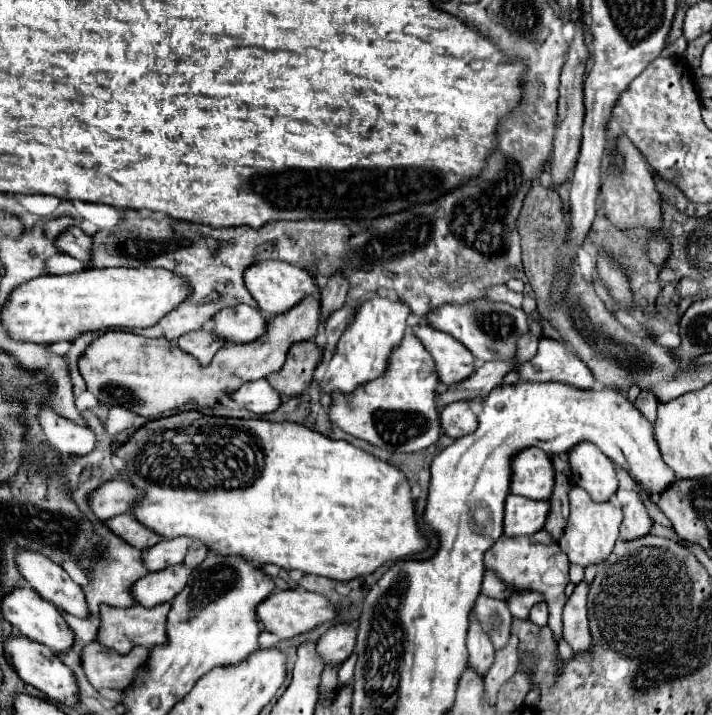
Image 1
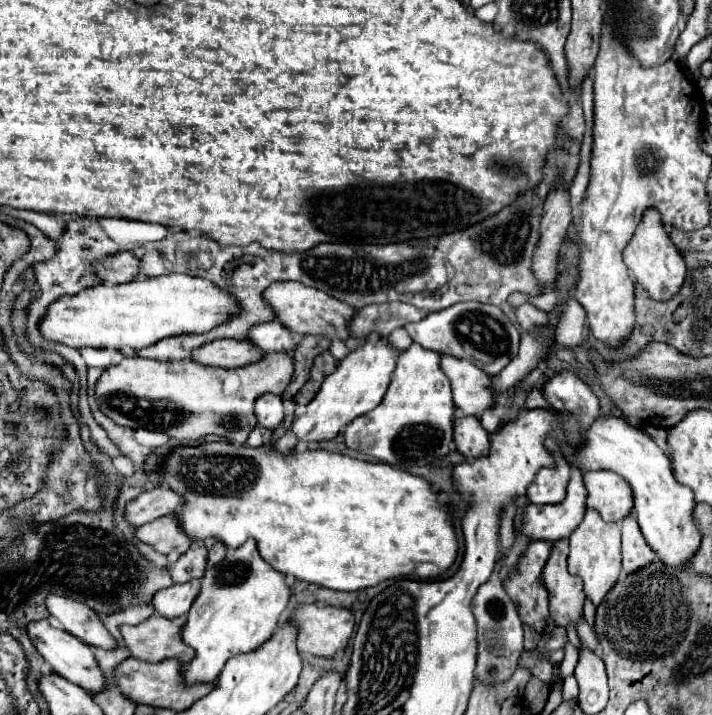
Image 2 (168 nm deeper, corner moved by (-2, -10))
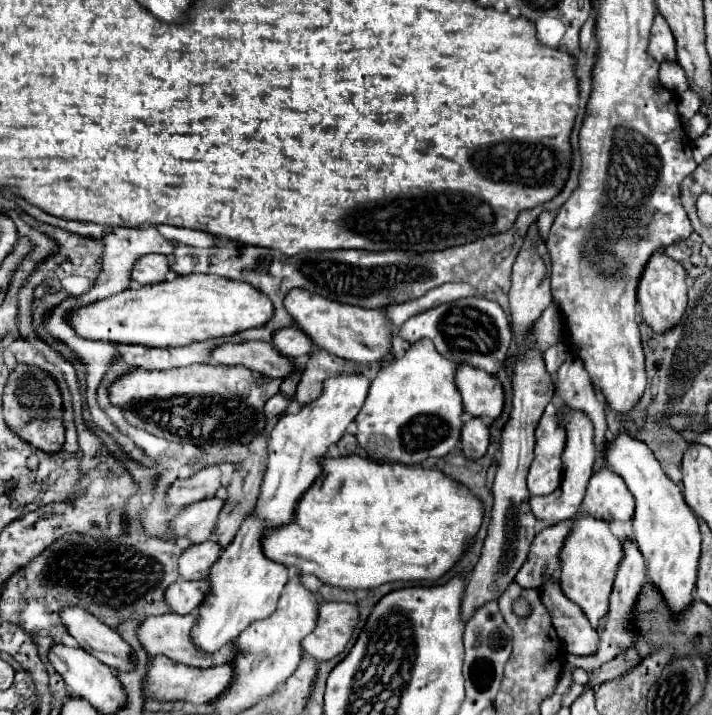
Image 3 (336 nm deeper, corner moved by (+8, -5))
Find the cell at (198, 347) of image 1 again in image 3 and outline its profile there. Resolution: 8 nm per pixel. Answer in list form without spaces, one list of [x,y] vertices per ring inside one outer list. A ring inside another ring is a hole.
[[[239,342],[239,344],[221,344],[209,354],[209,364],[243,364],[253,372],[285,378],[293,372],[293,362],[277,350],[269,342]]]

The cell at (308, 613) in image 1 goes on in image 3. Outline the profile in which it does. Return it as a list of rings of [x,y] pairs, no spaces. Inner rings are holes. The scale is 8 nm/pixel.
[[[325,602],[319,606],[315,630],[301,642],[301,648],[309,652],[317,662],[339,656],[359,620],[355,606],[345,602]]]

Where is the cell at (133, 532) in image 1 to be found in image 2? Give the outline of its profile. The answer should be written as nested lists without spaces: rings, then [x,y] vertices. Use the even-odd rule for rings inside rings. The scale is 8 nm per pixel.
[[[165,515],[157,521],[145,523],[135,529],[135,535],[143,543],[151,543],[159,553],[165,555],[185,553],[195,543],[195,539],[187,539],[187,535],[183,535],[177,515]]]

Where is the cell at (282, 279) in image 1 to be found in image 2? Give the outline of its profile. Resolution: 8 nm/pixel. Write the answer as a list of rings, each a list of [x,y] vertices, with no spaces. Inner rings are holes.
[[[283,281],[273,283],[265,291],[265,301],[275,309],[277,319],[295,335],[321,335],[329,341],[345,341],[349,337],[347,323],[355,317],[355,309],[347,303],[341,303],[339,299],[333,299],[325,291],[319,291],[315,287],[307,287],[299,281]]]

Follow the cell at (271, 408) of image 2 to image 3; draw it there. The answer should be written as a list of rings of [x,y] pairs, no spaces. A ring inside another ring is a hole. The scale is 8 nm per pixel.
[[[275,394],[273,398],[269,398],[269,400],[265,402],[265,418],[271,420],[271,418],[277,416],[277,414],[285,414],[289,404],[291,404],[291,400],[287,400],[283,394]]]

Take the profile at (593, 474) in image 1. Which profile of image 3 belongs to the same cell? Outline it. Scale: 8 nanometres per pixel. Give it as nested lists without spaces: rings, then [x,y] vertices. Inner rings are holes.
[[[609,468],[593,472],[581,510],[601,520],[631,520],[635,510],[635,498],[625,486],[623,478]]]

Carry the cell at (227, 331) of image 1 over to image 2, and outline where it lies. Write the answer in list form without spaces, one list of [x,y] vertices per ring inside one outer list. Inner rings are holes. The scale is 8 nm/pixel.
[[[271,321],[271,323],[263,323],[263,325],[255,325],[249,331],[249,339],[261,347],[265,353],[291,353],[297,347],[297,339],[291,335],[291,331],[287,331],[279,321]]]

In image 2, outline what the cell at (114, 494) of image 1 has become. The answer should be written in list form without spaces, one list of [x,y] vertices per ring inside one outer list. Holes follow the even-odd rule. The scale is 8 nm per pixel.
[[[155,487],[155,489],[143,491],[135,501],[127,505],[127,521],[139,527],[167,513],[175,513],[179,507],[183,507],[181,493],[175,493],[169,487]]]

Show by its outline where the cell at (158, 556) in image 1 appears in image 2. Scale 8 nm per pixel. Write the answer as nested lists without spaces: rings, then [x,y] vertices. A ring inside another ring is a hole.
[[[203,543],[193,545],[181,559],[167,567],[175,583],[187,583],[189,579],[201,579],[207,569],[207,547]]]

